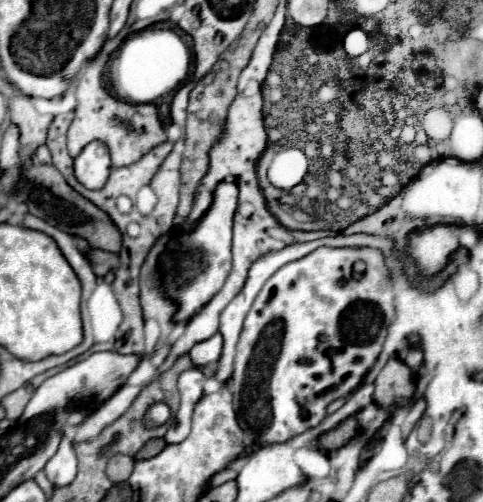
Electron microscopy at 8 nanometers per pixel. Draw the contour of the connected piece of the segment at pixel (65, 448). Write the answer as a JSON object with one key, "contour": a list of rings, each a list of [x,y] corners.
{"contour":[[[64,436],[56,454],[46,462],[44,472],[54,486],[68,486],[76,476],[74,444]]]}

